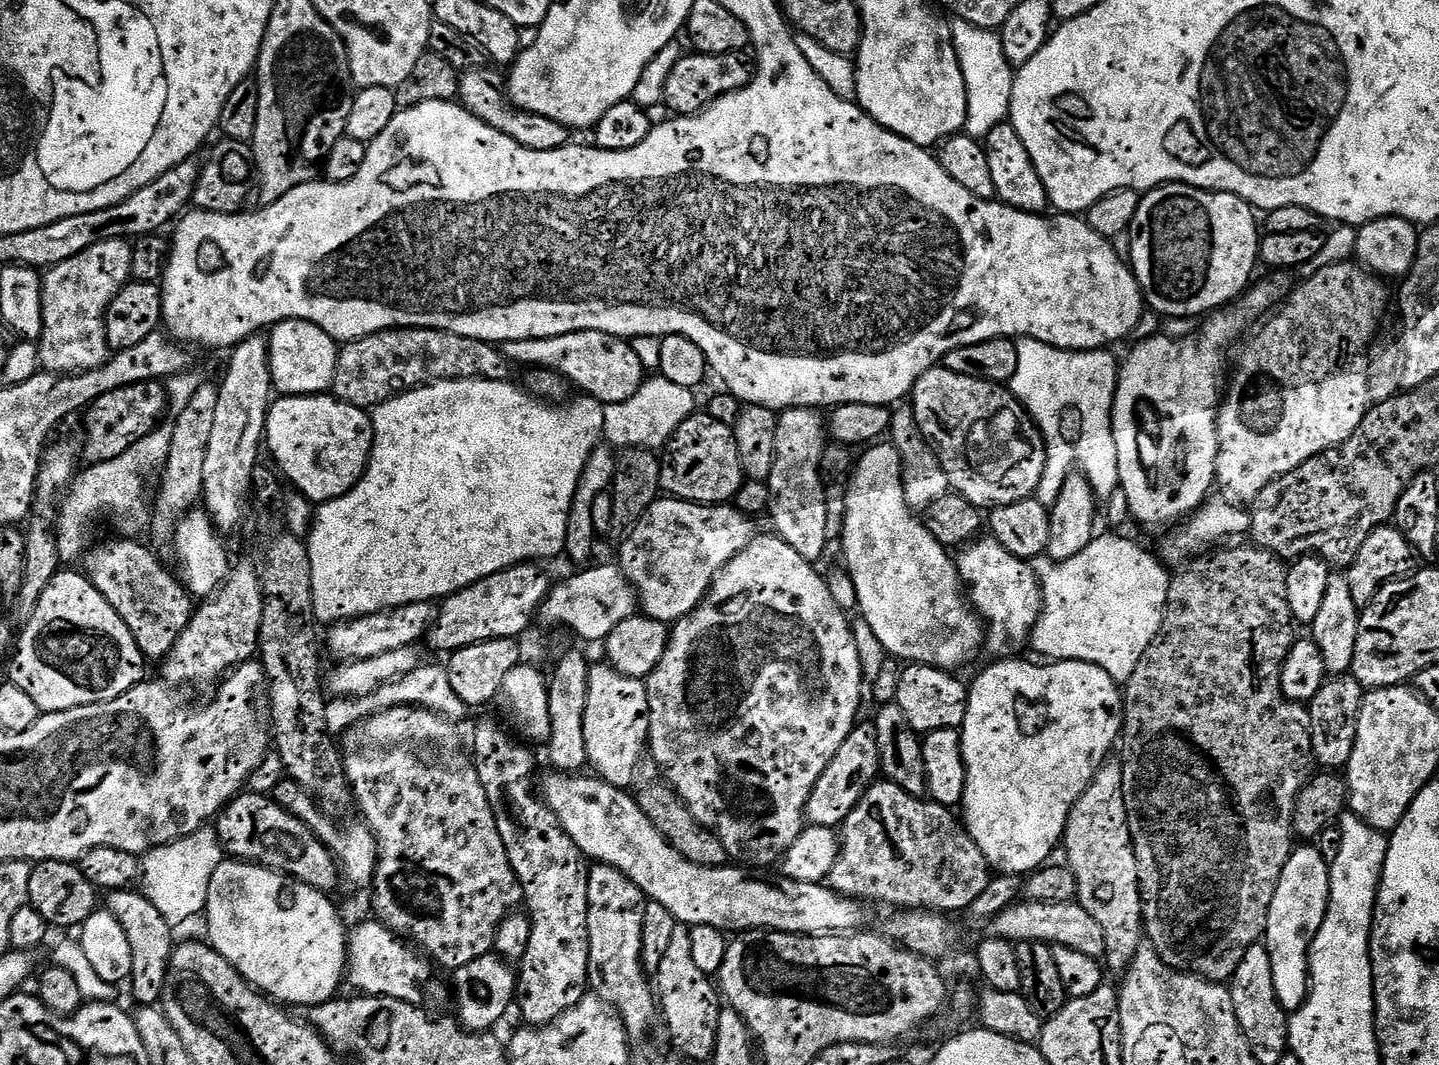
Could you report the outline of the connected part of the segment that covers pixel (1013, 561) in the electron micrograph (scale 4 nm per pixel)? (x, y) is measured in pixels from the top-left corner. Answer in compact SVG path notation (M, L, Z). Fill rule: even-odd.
M973 539L955 553L956 573L977 616L986 625L986 652L992 658L1012 658L1030 644L1032 628L1040 616L1042 597L1036 569L994 539Z

